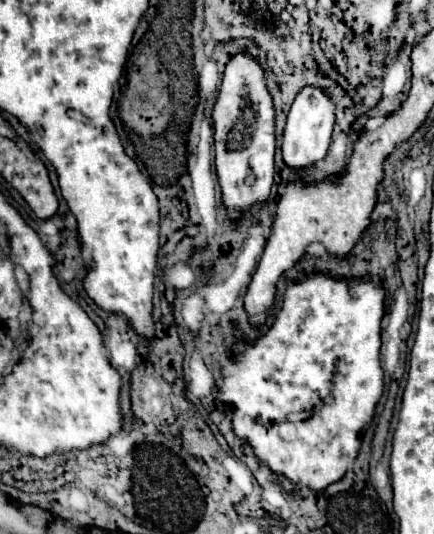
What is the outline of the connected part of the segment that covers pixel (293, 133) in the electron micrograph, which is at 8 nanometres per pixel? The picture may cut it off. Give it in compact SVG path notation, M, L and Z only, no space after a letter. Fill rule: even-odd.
M303 86L289 110L287 126L283 132L283 160L291 168L307 168L325 158L325 152L331 142L331 132L335 124L335 104L333 100L317 86Z

